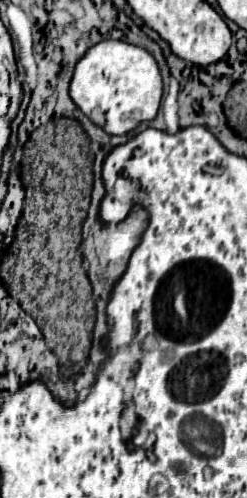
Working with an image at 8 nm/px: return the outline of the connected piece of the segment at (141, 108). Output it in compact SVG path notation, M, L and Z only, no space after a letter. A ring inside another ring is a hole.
M103 40L91 46L77 62L69 84L69 98L107 134L127 134L137 124L153 120L163 94L155 58L139 46L121 40Z

